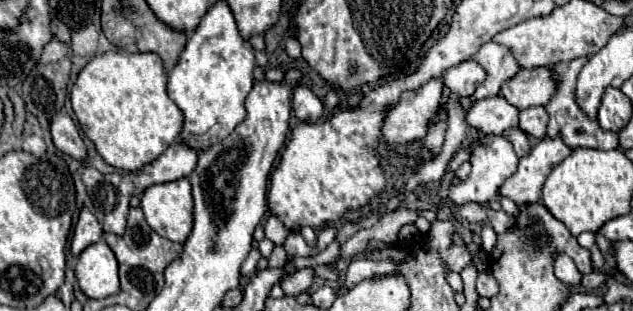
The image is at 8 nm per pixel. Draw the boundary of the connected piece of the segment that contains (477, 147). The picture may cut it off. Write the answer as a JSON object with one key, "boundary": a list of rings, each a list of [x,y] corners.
{"boundary":[[[485,134],[481,136],[475,144],[473,144],[473,152],[471,152],[471,174],[467,176],[467,180],[463,180],[461,184],[457,186],[451,186],[449,190],[449,198],[457,204],[465,204],[465,202],[479,202],[479,204],[485,204],[493,198],[499,196],[499,188],[501,184],[511,176],[515,174],[517,170],[517,154],[513,150],[513,144],[505,138],[505,136],[495,136],[495,134]]]}

